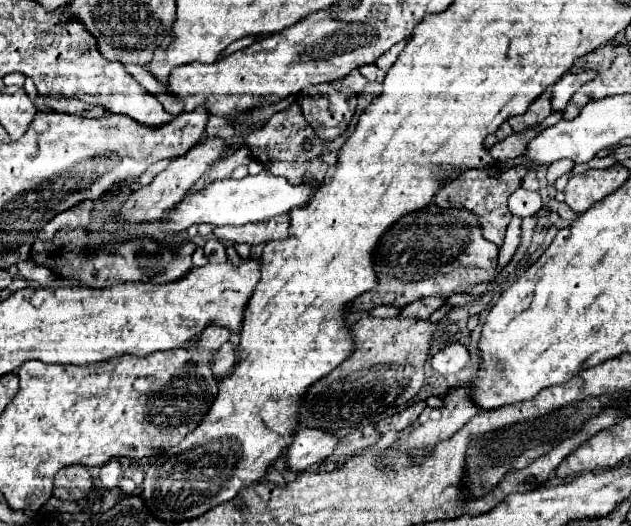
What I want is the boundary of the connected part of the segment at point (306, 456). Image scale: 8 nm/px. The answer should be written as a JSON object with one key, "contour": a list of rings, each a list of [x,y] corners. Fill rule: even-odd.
{"contour":[[[300,429],[292,435],[292,445],[288,447],[288,471],[302,473],[312,465],[318,465],[332,455],[336,441],[336,437],[322,429]]]}

